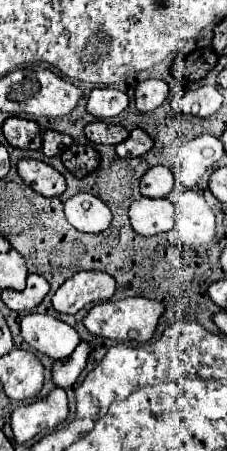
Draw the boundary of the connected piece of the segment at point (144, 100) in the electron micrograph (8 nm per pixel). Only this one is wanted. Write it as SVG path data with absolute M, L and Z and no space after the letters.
M148 79L138 83L136 87L136 107L146 113L146 111L154 111L156 107L160 107L166 99L170 97L170 87L166 81L160 79Z

